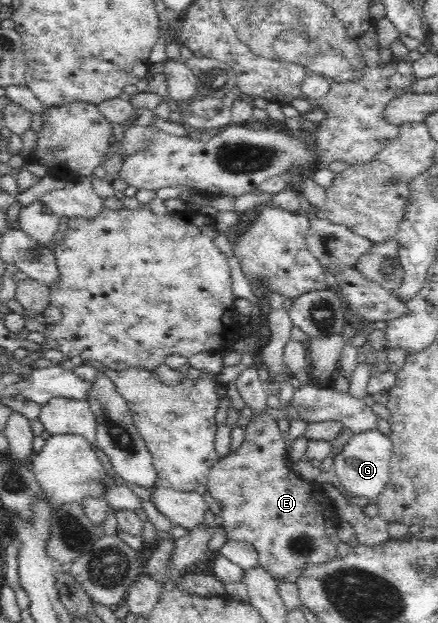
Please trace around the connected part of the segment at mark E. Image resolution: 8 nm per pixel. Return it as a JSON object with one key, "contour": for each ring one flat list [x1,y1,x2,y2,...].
{"contour":[[266,411,251,417,244,430,244,441,233,453,220,458,208,472,206,490,221,503,222,528,228,539,253,544,259,554,258,565,281,582,297,583,304,569,310,565,323,565,333,561,340,540,337,536,338,520,334,507,316,482,298,478,288,458,289,446,285,444,278,420]]}

